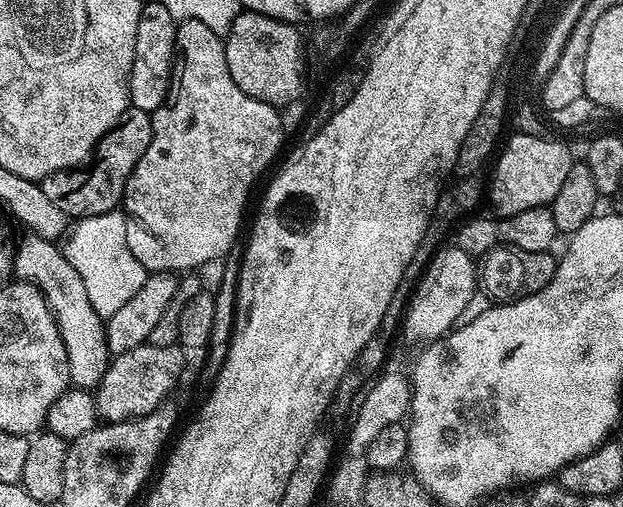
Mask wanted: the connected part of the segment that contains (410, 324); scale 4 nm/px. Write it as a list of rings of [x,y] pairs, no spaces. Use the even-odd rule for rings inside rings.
[[[454,244],[436,249],[422,273],[418,275],[413,293],[405,306],[407,319],[402,320],[403,334],[411,342],[438,342],[452,329],[454,320],[470,298],[477,293],[477,262]]]

